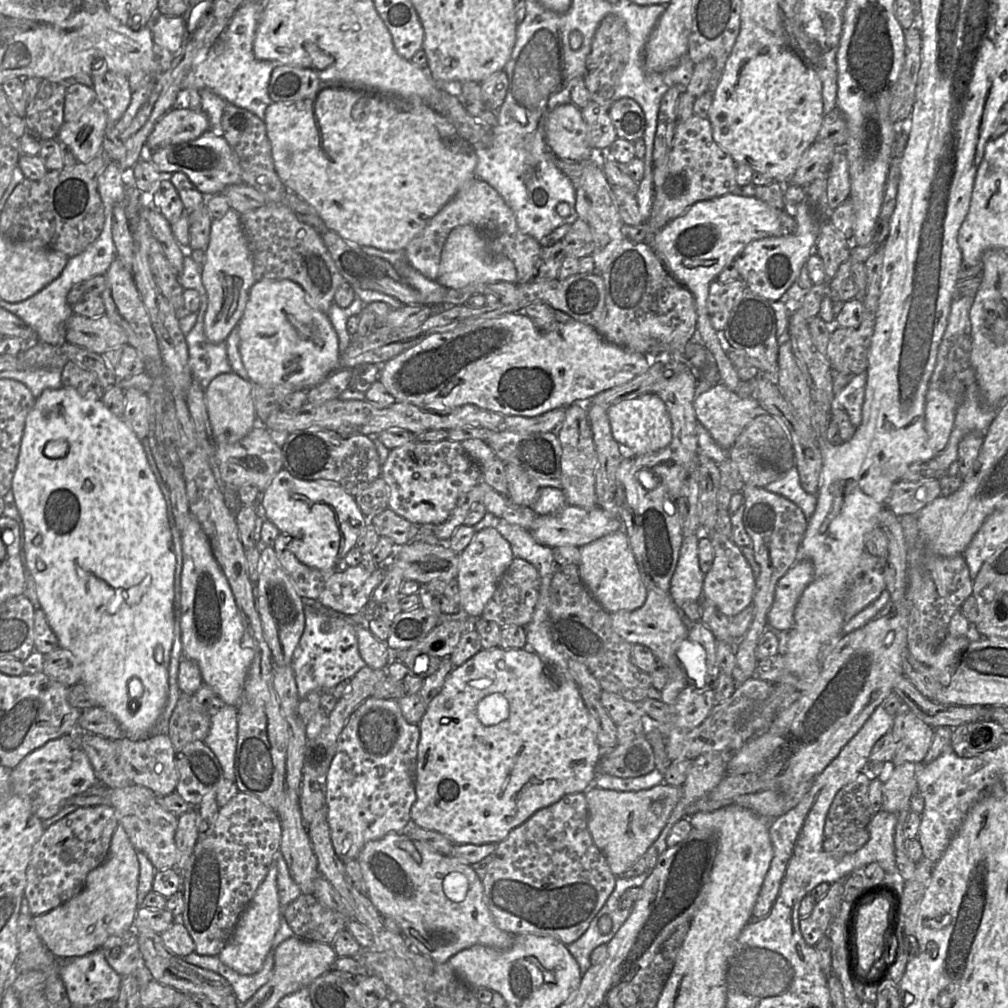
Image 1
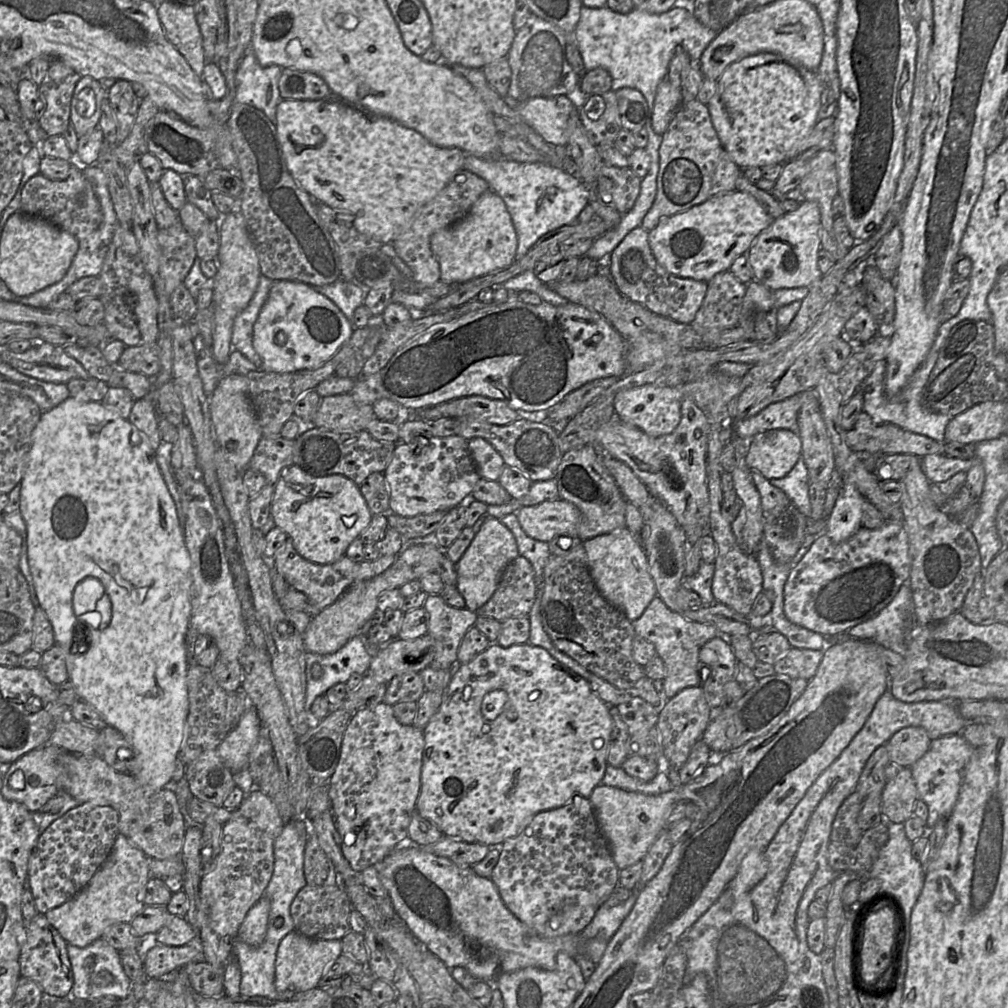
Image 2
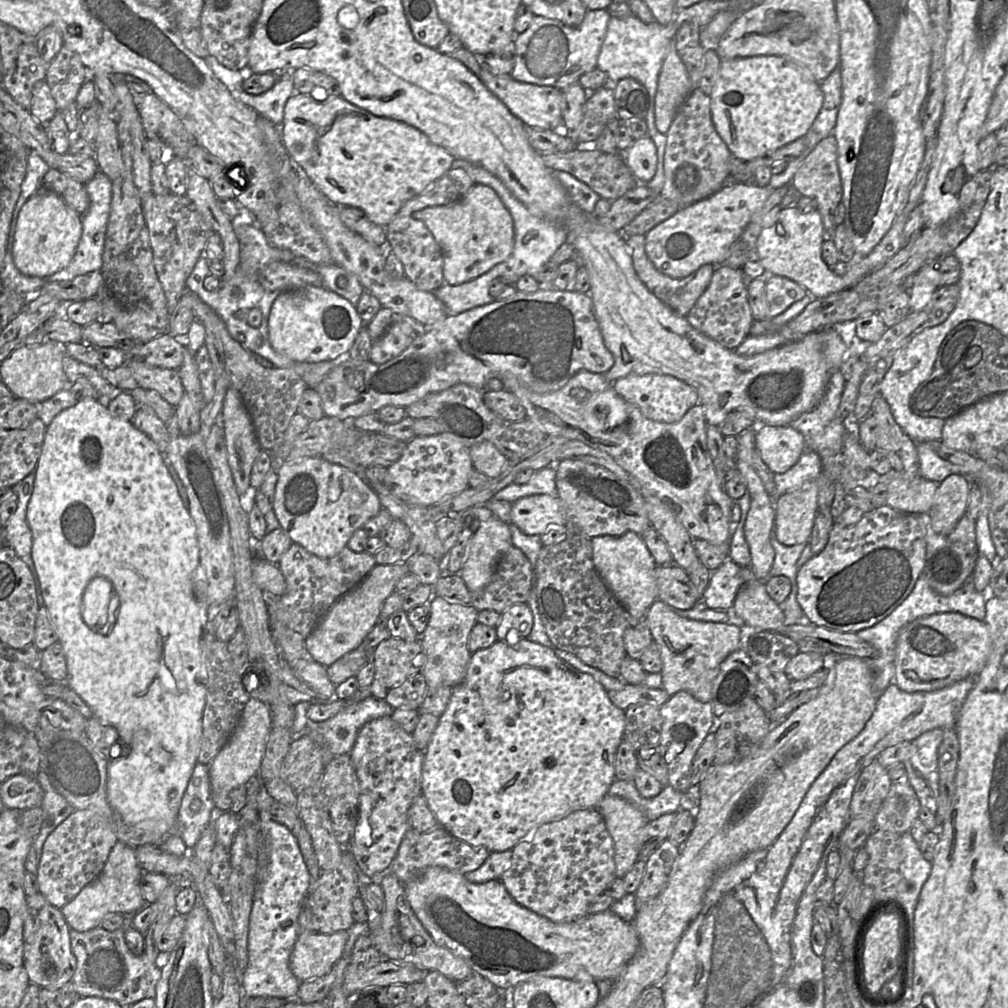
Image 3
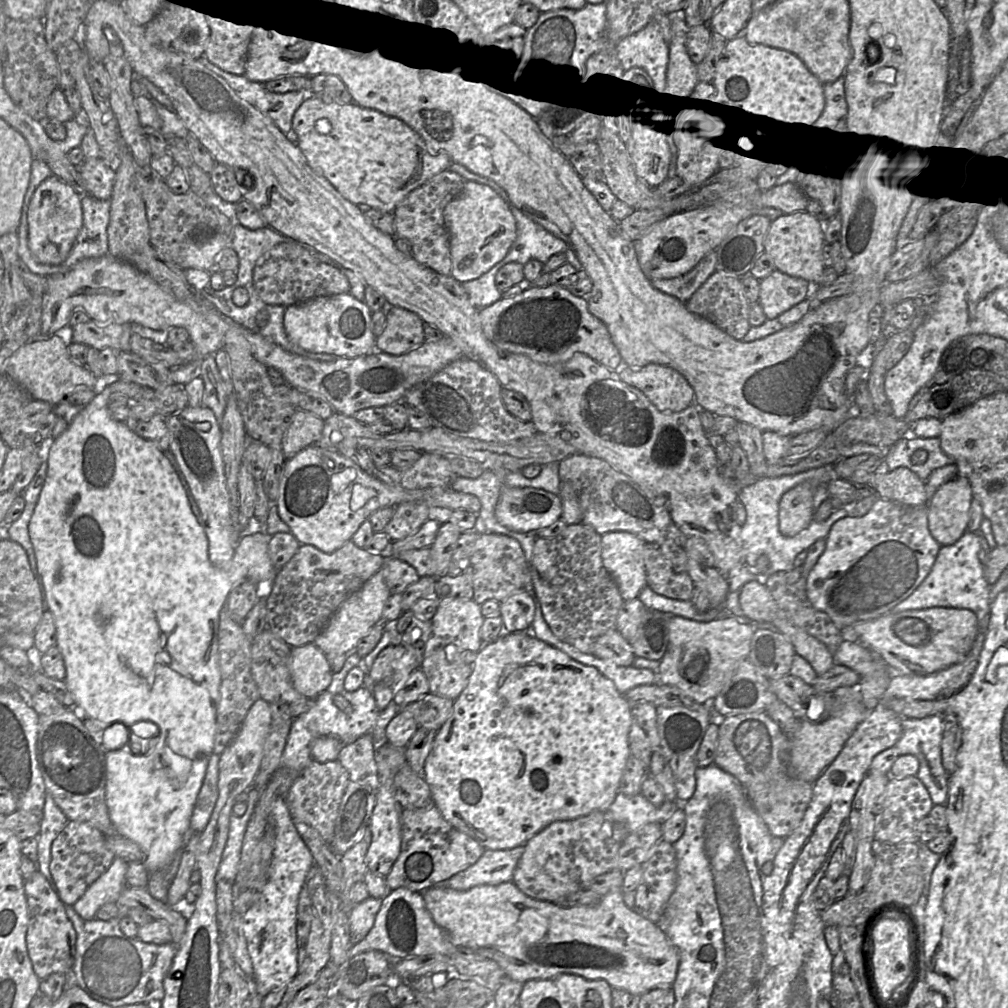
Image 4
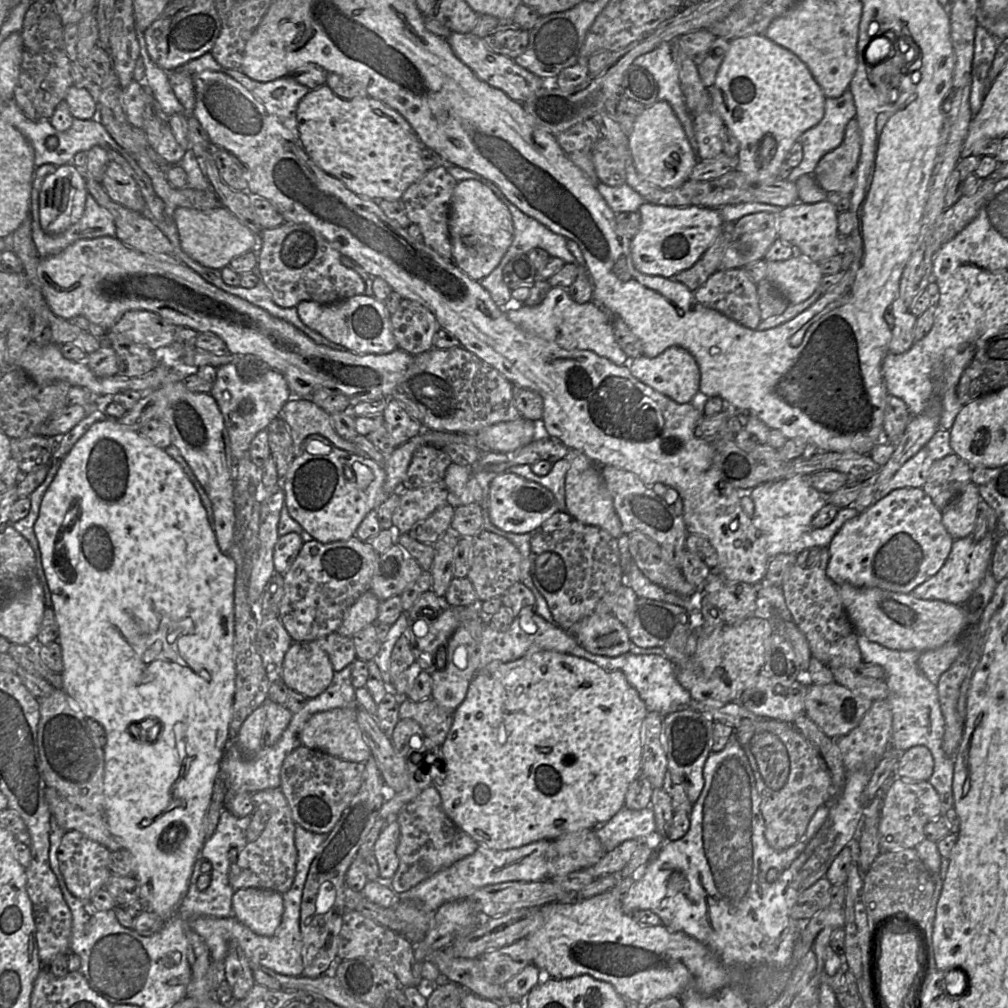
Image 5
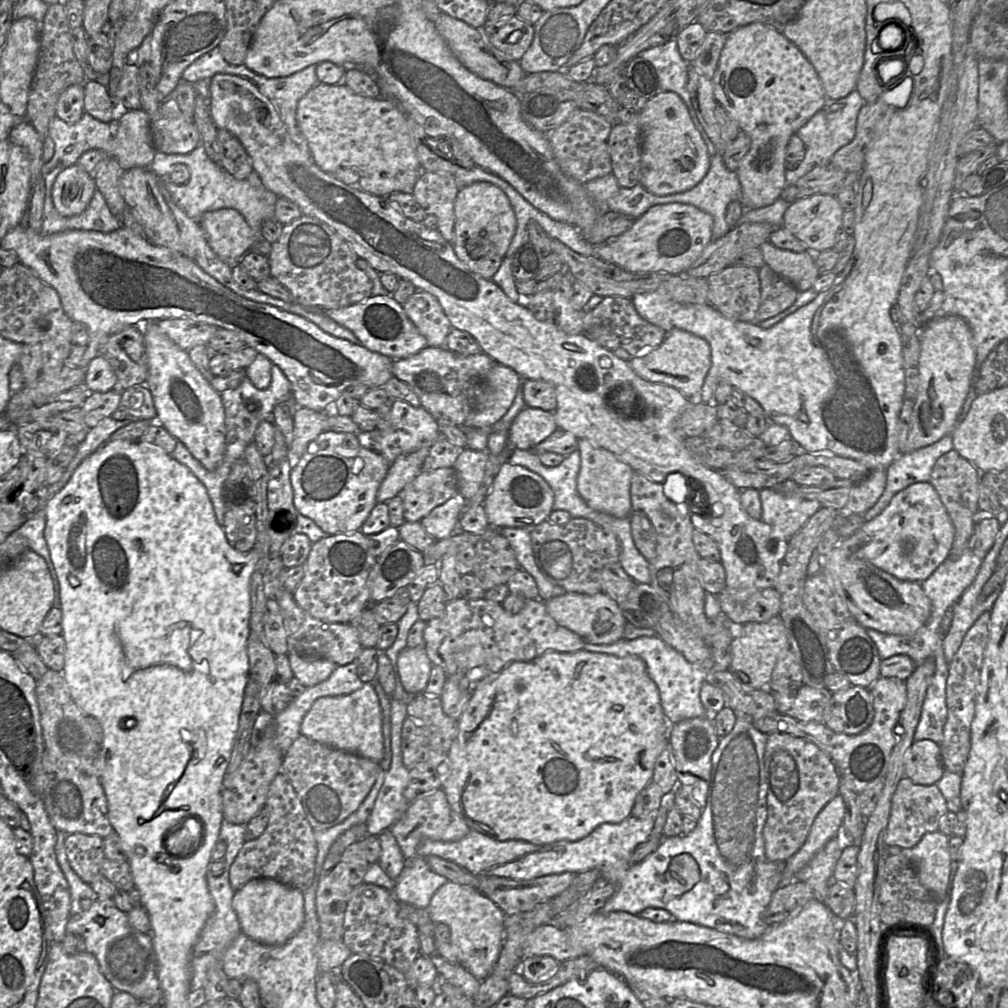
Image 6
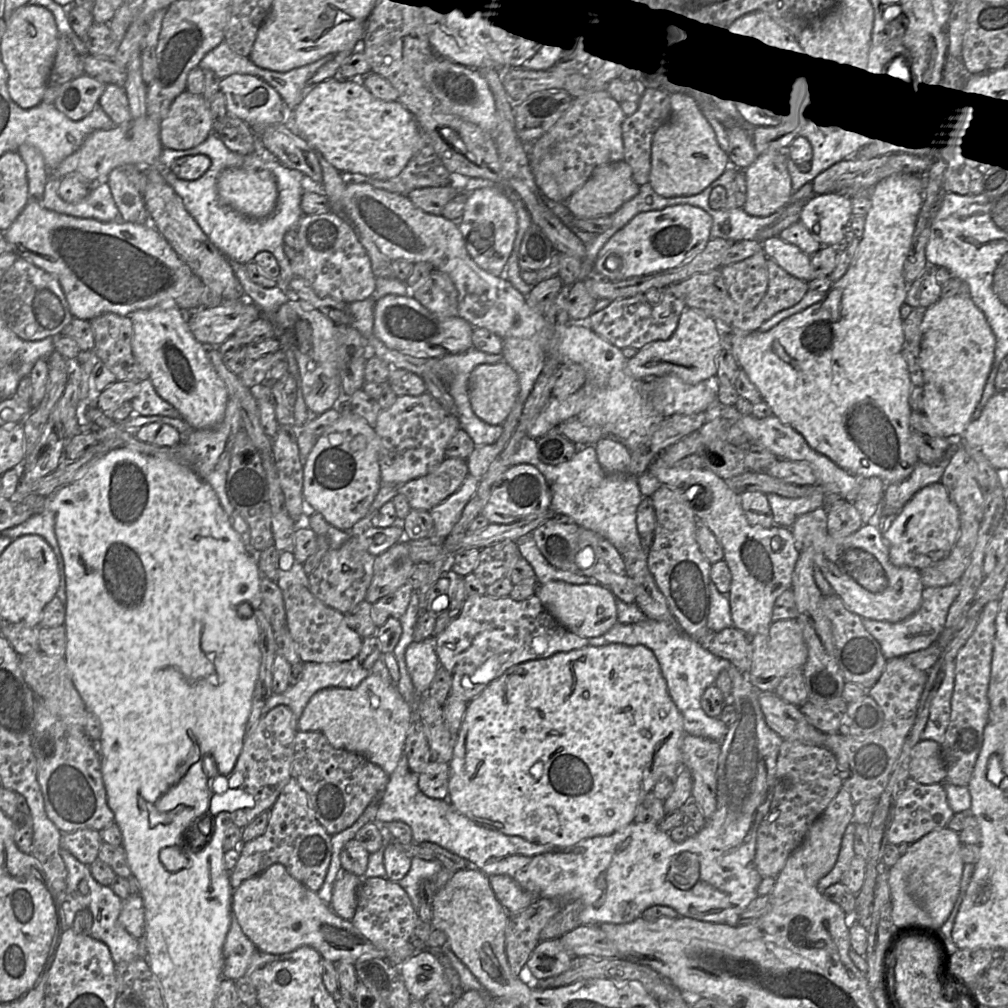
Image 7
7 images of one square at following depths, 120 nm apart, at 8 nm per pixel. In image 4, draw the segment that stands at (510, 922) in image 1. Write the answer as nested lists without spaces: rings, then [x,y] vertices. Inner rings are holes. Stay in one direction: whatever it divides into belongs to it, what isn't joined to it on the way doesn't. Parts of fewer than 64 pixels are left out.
[[[594,811],[572,820],[556,821],[532,837],[524,847],[512,882],[527,896],[551,903],[560,903],[569,894],[585,888],[592,879],[612,870],[612,860],[621,843],[615,840],[613,822],[607,811]]]

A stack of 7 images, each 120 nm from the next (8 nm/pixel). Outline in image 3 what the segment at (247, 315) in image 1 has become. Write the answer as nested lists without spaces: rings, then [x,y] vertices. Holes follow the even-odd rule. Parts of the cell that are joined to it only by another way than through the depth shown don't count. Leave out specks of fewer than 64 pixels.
[[[316,286],[279,293],[268,318],[268,335],[272,347],[298,362],[316,363],[346,356],[362,328],[363,323],[356,308],[347,299]]]

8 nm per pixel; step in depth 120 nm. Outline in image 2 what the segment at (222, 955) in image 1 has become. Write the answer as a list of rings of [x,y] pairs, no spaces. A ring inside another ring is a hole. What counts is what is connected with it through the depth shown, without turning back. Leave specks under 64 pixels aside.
[[[262,896],[248,911],[239,927],[237,938],[249,945],[259,946],[264,941],[270,912],[270,901]]]

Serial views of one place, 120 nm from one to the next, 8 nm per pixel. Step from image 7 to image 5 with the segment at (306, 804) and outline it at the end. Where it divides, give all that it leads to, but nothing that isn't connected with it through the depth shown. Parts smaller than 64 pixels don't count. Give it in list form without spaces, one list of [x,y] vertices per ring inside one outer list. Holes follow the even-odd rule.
[[[280,788],[258,791],[252,795],[255,806],[267,805],[269,819],[259,837],[248,842],[229,869],[229,881],[234,890],[241,888],[262,888],[287,892],[295,879],[297,849],[295,847],[296,824],[290,806]]]

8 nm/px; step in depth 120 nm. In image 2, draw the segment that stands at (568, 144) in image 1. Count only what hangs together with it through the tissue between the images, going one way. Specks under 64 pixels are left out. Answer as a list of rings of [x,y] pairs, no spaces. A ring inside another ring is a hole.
[[[569,96],[535,97],[511,106],[547,142],[567,146],[569,118],[576,109]]]

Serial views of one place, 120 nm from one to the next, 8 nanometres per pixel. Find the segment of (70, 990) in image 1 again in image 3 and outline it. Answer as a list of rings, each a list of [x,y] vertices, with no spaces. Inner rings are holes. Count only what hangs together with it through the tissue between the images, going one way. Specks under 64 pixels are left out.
[[[124,923],[115,931],[96,927],[85,932],[69,929],[71,950],[76,958],[76,969],[72,984],[79,997],[97,997],[116,1001],[128,1007],[144,998],[150,983],[157,984],[161,970],[147,958],[146,954],[136,956],[128,949],[124,934],[130,923]]]

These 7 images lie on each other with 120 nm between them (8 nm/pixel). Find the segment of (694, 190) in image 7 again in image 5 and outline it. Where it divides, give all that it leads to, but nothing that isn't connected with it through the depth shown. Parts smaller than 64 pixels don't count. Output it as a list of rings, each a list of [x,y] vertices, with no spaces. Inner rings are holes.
[[[657,100],[646,106],[633,123],[628,135],[629,150],[637,173],[647,182],[660,188],[678,187],[689,180],[699,159],[677,118],[672,106]]]

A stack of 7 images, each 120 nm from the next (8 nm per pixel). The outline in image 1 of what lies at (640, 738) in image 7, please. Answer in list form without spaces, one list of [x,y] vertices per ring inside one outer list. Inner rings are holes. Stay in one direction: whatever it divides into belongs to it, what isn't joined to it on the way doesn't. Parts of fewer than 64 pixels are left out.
[[[499,646],[482,649],[463,665],[454,667],[440,694],[427,706],[418,726],[420,739],[414,778],[414,801],[410,809],[411,822],[421,828],[443,834],[454,844],[482,845],[500,842],[537,811],[556,803],[563,796],[585,793],[594,784],[598,772],[600,746],[597,742],[597,725],[582,700],[579,686],[568,670],[548,664],[528,647],[503,649]]]

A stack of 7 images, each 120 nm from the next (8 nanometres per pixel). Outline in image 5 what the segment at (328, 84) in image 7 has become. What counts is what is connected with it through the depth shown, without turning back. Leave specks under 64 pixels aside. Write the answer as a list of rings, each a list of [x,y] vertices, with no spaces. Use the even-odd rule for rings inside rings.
[[[327,85],[319,86],[310,90],[299,102],[296,111],[297,125],[300,143],[308,154],[309,158],[324,172],[341,181],[353,193],[371,200],[400,200],[404,192],[416,181],[418,181],[429,170],[434,168],[433,162],[427,158],[426,147],[419,140],[418,136],[406,121],[406,119],[394,109],[383,102],[370,98],[359,97],[353,99],[342,99],[337,96]]]

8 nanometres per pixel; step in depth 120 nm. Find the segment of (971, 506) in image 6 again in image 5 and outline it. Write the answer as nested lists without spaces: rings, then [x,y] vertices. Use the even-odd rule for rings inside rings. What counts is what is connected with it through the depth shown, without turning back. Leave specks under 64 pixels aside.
[[[955,453],[936,460],[922,489],[943,510],[972,481],[972,466]]]

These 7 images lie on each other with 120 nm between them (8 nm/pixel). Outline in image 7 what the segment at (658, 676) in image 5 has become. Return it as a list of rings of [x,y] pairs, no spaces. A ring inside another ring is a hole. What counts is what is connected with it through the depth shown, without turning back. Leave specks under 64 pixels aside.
[[[648,618],[633,624],[617,622],[605,634],[588,639],[589,646],[600,647],[609,644],[643,645],[653,652],[666,681],[669,695],[681,714],[683,729],[686,734],[711,739],[720,743],[724,740],[729,728],[719,717],[711,717],[706,714],[701,706],[703,693],[709,686],[715,684],[719,673],[723,670],[728,671],[732,681],[731,703],[733,703],[735,708],[748,707],[753,719],[759,719],[760,715],[761,725],[764,725],[768,731],[772,730],[767,725],[759,704],[758,698],[762,691],[752,684],[748,673],[742,673],[728,660],[704,649],[696,640],[682,632],[678,626]]]

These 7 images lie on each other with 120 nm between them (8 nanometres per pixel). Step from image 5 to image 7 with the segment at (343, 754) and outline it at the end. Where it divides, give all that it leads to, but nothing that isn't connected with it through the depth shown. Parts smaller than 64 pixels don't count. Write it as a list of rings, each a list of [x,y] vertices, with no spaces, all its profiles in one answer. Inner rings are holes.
[[[370,673],[354,689],[329,687],[314,694],[298,720],[298,730],[320,732],[334,748],[357,753],[391,775],[404,753],[411,714],[411,705],[403,699],[395,683],[384,681],[380,676]]]

